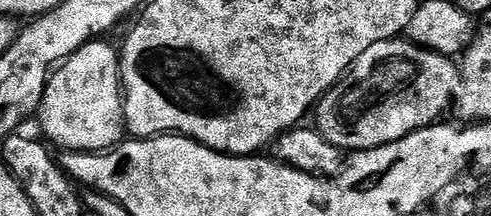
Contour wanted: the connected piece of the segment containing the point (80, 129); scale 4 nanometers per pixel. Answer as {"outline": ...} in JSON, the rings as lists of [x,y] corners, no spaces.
{"outline":[[[104,39],[89,41],[49,76],[38,118],[44,128],[43,136],[53,146],[61,145],[61,150],[99,153],[119,145],[125,136],[120,53],[106,42]]]}

